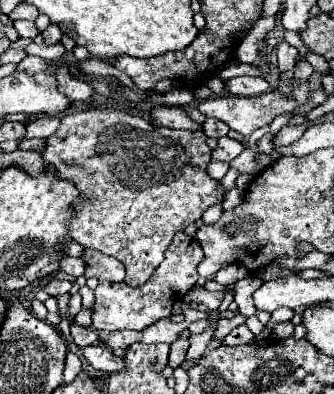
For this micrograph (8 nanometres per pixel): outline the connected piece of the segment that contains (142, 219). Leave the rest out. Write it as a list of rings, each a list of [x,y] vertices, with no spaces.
[[[99,106],[63,116],[57,132],[47,138],[43,160],[57,168],[61,180],[73,182],[81,192],[73,204],[73,218],[67,224],[71,238],[83,248],[99,250],[123,262],[127,268],[125,282],[129,286],[141,286],[147,278],[151,278],[151,272],[155,272],[163,260],[163,252],[171,244],[173,234],[197,222],[209,206],[225,198],[221,184],[209,178],[205,170],[207,156],[211,156],[211,150],[203,132],[187,134],[187,130],[153,126],[151,122],[123,110]]]

